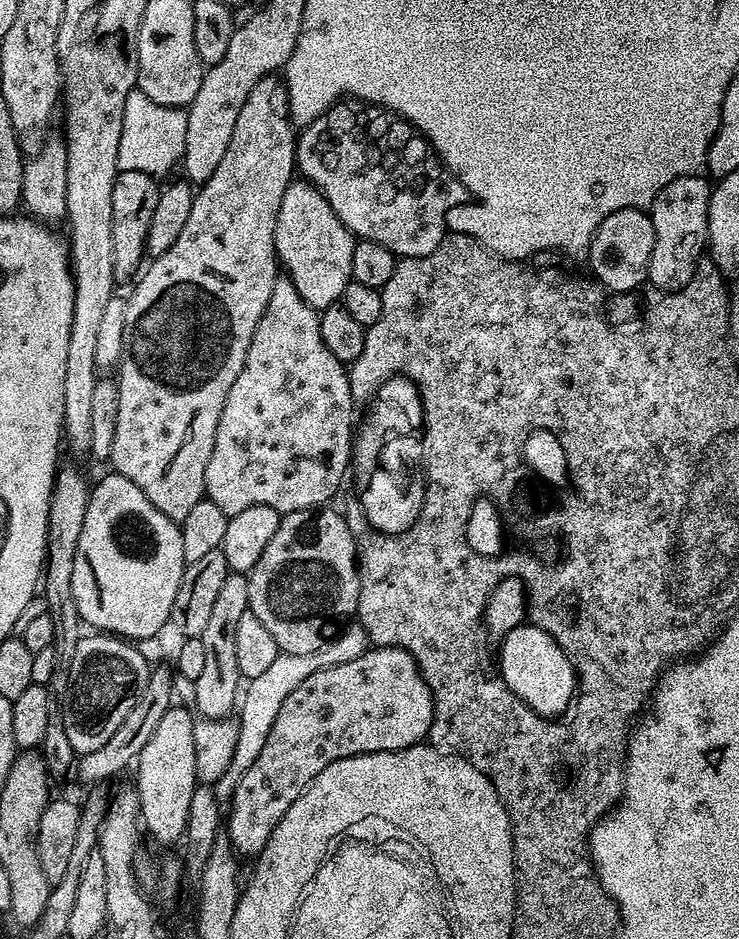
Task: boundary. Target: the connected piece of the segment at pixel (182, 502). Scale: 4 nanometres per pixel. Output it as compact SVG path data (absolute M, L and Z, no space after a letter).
M275 75L264 76L254 86L254 90L250 90L238 114L238 122L234 122L232 141L230 146L226 146L226 154L222 157L222 162L218 162L218 170L214 170L214 174L210 174L208 181L199 185L198 191L193 195L190 218L186 218L186 226L182 226L182 234L178 234L178 242L174 242L174 246L166 250L166 254L155 257L149 268L147 265L143 269L142 275L135 281L137 284L132 297L127 297L124 305L124 349L120 351L118 361L120 373L114 376L118 394L118 422L114 426L114 442L110 446L108 460L110 465L112 464L111 471L115 475L130 478L130 482L134 482L134 486L138 486L138 490L142 490L142 494L146 494L146 498L150 498L150 502L154 502L154 506L158 506L158 510L162 510L162 514L166 514L166 518L171 520L183 522L186 514L190 514L191 508L198 506L198 502L205 499L206 462L210 462L210 454L214 450L214 434L218 430L218 418L222 418L222 406L226 406L226 394L230 394L230 386L234 386L234 378L238 378L238 374L244 369L246 350L250 350L250 338L254 338L254 330L264 316L266 302L270 302L270 290L274 290L274 282L278 278L274 230L278 222L278 210L282 206L282 194L294 179L295 163L296 140L294 124L288 110L288 89L285 88L283 79Z

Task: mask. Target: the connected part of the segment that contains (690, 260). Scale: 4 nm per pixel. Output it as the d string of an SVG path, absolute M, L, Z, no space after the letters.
M685 173L682 178L669 180L650 205L649 215L653 222L655 244L649 260L647 281L657 291L677 292L692 280L696 272L697 262L703 257L708 234L708 208L711 196L711 183L702 178L703 175Z

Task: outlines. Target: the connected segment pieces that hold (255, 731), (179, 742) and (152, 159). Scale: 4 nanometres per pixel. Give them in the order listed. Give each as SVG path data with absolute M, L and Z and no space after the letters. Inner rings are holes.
M353 626L345 627L343 631L332 637L331 641L322 645L314 654L286 654L280 652L270 665L258 678L247 681L242 688L242 699L238 704L238 742L234 746L234 755L230 757L230 766L226 766L226 772L222 778L218 778L215 784L211 785L213 794L222 806L231 801L234 790L238 790L238 782L254 761L258 754L262 754L262 746L266 746L266 734L270 734L270 726L274 726L274 718L278 718L278 710L282 710L282 702L286 702L287 696L293 690L298 690L310 674L314 674L323 668L329 668L335 664L341 664L347 660L358 658L366 651L366 633L363 628Z
M173 706L162 714L150 742L142 746L142 754L136 759L134 787L140 803L140 819L143 827L160 844L172 844L185 835L188 826L190 798L198 787L196 778L196 759L194 758L193 713L184 708ZM192 715L192 716L191 716Z
M134 90L126 98L126 110L122 122L122 142L118 150L119 171L138 170L163 178L172 167L179 165L184 158L186 146L186 122L188 113L184 108L162 106L139 90Z

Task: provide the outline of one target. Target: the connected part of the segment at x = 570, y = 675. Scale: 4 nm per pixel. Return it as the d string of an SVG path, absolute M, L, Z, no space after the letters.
M523 622L506 633L499 646L500 678L532 712L556 718L571 707L578 686L576 671L567 654L548 632L531 622Z

